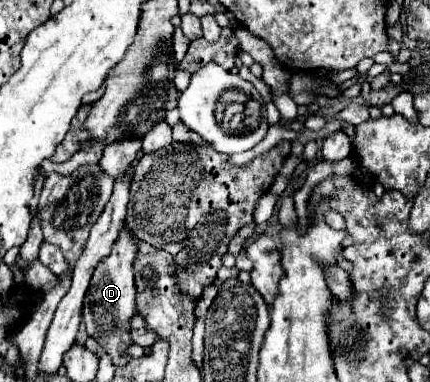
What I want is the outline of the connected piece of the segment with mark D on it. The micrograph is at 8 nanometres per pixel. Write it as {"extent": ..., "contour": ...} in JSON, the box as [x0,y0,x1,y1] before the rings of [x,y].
{"extent":[82,226,138,366],"contour":[[[124,226],[116,238],[116,244],[112,244],[112,252],[96,266],[82,308],[82,318],[88,334],[94,336],[104,346],[106,354],[112,356],[112,362],[116,366],[126,364],[130,360],[126,348],[132,344],[128,330],[130,330],[130,318],[136,314],[136,286],[134,286],[136,254],[138,254],[138,242],[132,230]]]}

